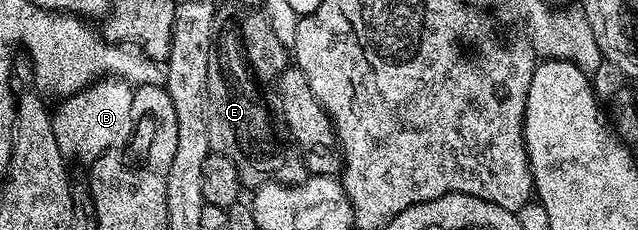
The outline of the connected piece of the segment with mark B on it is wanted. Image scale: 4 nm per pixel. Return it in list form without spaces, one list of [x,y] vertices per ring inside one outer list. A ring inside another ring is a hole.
[[[102,78],[87,89],[69,95],[52,115],[52,132],[55,134],[60,154],[68,163],[79,162],[91,166],[93,162],[104,157],[109,148],[126,142],[135,129],[133,117],[132,85],[122,82],[120,78]]]

